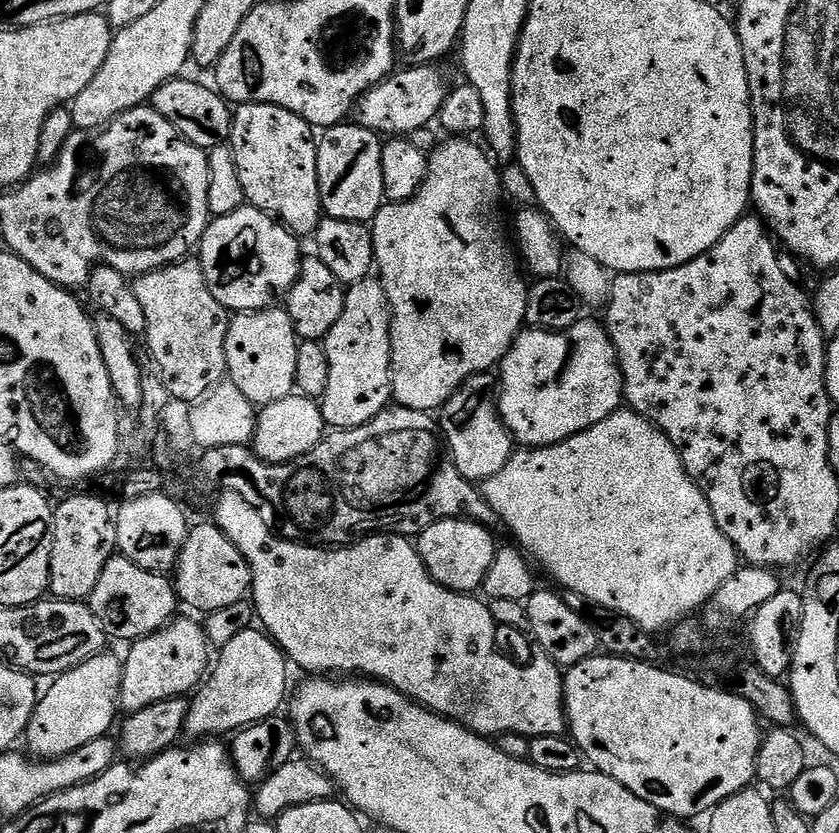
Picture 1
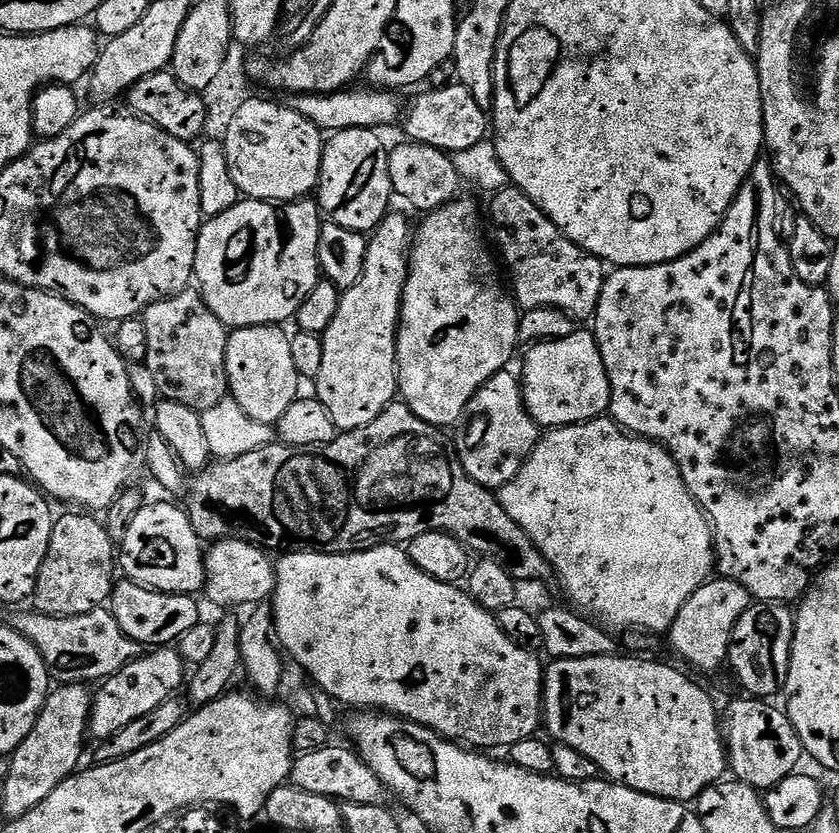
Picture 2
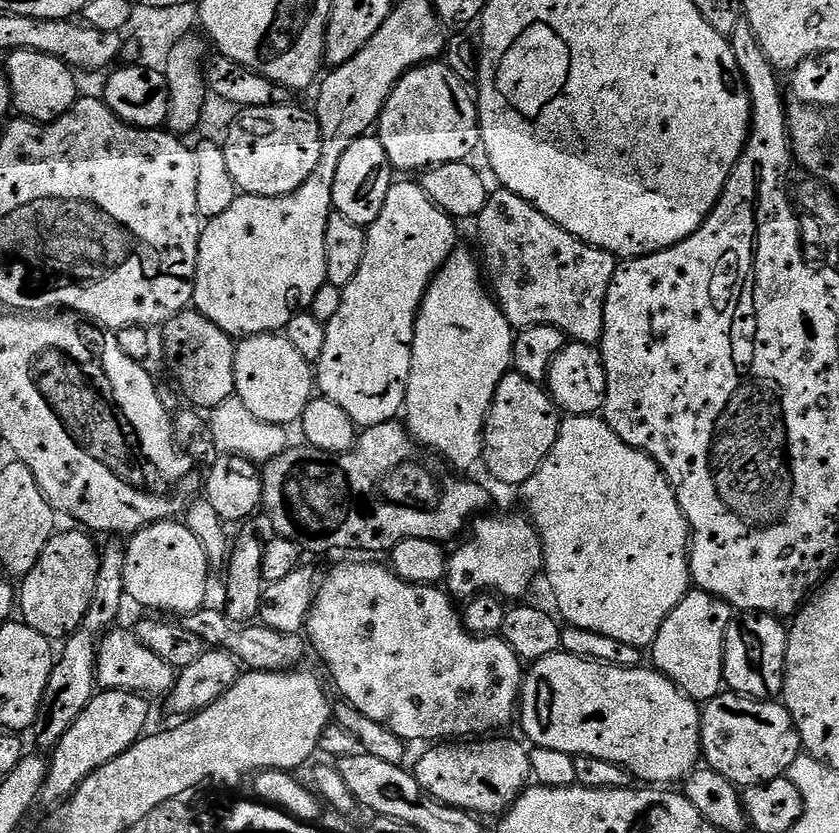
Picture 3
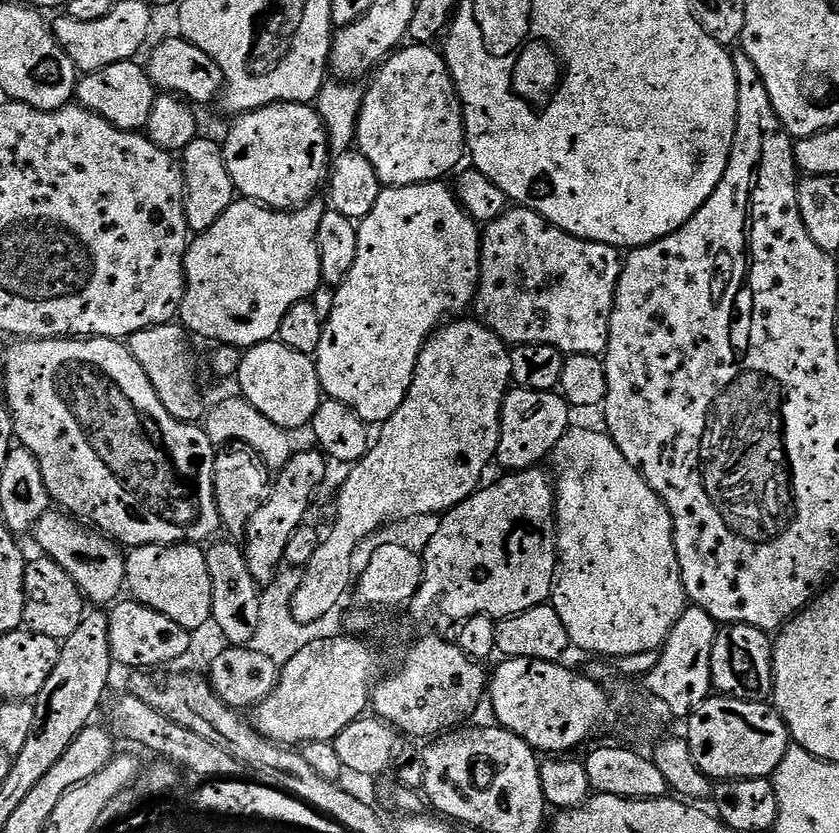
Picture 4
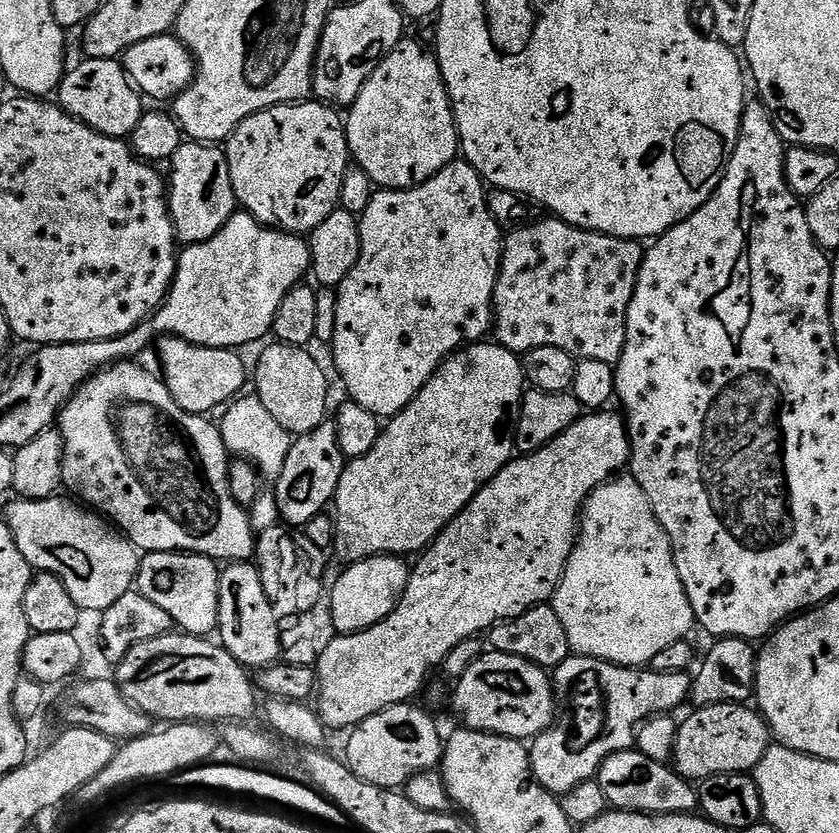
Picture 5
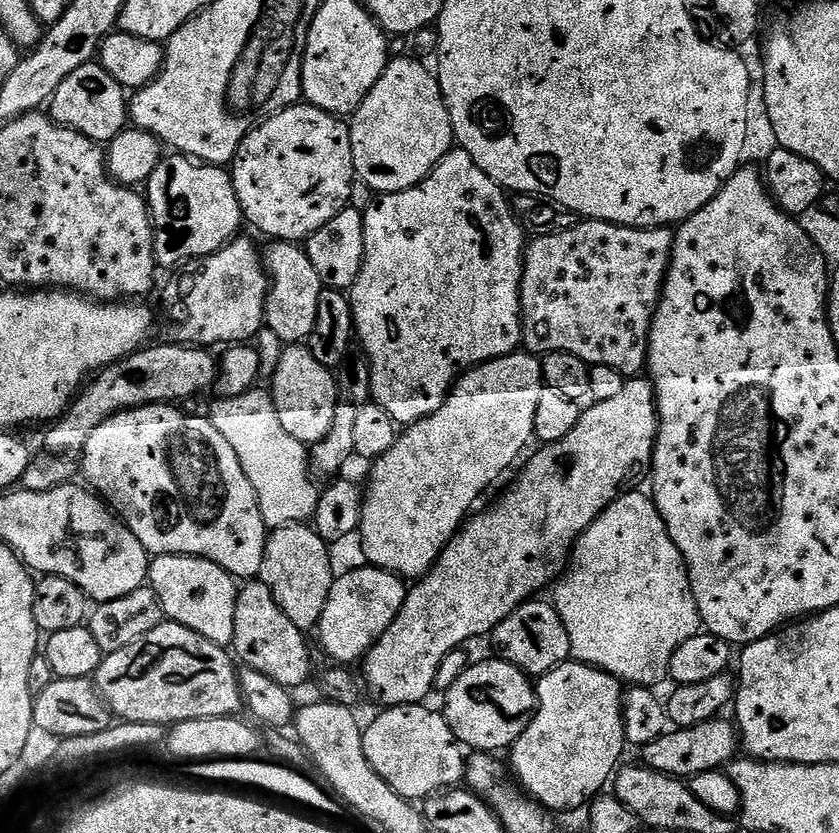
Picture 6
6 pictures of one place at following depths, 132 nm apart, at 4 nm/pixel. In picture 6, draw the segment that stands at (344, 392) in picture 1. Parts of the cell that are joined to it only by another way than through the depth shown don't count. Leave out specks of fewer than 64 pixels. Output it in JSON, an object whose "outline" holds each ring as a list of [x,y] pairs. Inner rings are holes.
{"outline":[[[456,146],[452,151],[448,152],[442,158],[442,162],[438,162],[438,166],[432,172],[431,176],[416,184],[410,190],[402,190],[401,192],[389,192],[381,195],[379,199],[366,209],[364,212],[364,261],[362,262],[362,270],[358,274],[358,278],[353,282],[350,289],[350,299],[352,301],[352,327],[354,329],[355,339],[361,344],[363,355],[368,358],[370,366],[370,374],[372,375],[372,395],[371,399],[378,406],[382,406],[382,410],[386,410],[386,414],[390,414],[390,418],[396,420],[397,425],[407,426],[416,424],[422,418],[433,416],[446,402],[448,392],[452,389],[452,385],[456,383],[458,377],[467,372],[470,368],[475,368],[478,364],[484,364],[487,360],[497,360],[503,356],[509,356],[511,352],[517,351],[521,347],[522,337],[524,334],[524,321],[520,319],[520,282],[524,273],[524,249],[526,247],[526,228],[519,216],[512,210],[512,201],[506,195],[505,189],[495,184],[487,174],[474,162],[474,158],[470,158],[470,154],[466,154],[464,149]]]}

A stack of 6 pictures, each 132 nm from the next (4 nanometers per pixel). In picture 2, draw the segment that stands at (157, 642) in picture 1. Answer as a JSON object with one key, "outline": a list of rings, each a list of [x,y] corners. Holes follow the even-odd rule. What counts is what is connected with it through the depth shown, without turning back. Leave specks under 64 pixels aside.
{"outline":[[[160,646],[155,650],[145,651],[137,660],[131,660],[118,674],[103,681],[100,689],[95,689],[92,697],[92,713],[88,719],[88,730],[93,741],[108,740],[122,726],[130,726],[134,718],[142,718],[142,714],[150,714],[162,702],[173,699],[176,692],[185,687],[186,665],[179,651],[172,646]]]}

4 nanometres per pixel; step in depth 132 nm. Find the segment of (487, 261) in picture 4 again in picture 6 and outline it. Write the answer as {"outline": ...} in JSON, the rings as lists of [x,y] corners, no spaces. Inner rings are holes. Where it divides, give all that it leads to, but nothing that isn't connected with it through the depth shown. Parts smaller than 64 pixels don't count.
{"outline":[[[584,218],[573,228],[529,239],[524,249],[524,273],[520,282],[523,347],[533,354],[574,354],[589,366],[610,366],[625,378],[643,373],[648,355],[648,328],[660,299],[664,275],[672,261],[673,235],[671,227],[627,228]]]}

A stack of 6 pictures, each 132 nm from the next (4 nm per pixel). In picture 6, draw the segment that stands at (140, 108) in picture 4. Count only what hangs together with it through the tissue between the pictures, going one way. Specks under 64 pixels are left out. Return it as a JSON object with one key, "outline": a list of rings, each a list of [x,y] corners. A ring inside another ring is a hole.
{"outline":[[[100,63],[83,64],[58,86],[50,101],[50,115],[54,123],[73,128],[97,144],[107,146],[119,132],[129,127],[130,96],[110,74],[106,74]]]}

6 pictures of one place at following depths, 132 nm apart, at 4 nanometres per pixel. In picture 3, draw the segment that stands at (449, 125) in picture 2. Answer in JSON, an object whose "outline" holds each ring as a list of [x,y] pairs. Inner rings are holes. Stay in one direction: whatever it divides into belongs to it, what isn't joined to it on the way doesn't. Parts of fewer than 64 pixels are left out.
{"outline":[[[429,62],[420,65],[419,68],[411,68],[405,74],[404,77],[399,80],[394,86],[394,90],[390,94],[390,98],[386,102],[386,106],[382,110],[380,119],[378,121],[378,139],[382,142],[382,150],[386,150],[388,155],[388,160],[392,163],[393,169],[402,171],[404,174],[412,174],[408,172],[419,173],[425,168],[433,168],[439,164],[449,164],[450,162],[458,162],[459,160],[467,161],[469,159],[468,155],[472,151],[479,149],[481,147],[480,143],[480,114],[476,111],[476,101],[474,99],[473,93],[470,91],[468,93],[469,85],[465,81],[458,78],[458,74],[454,74],[454,70],[450,70],[447,63],[444,62]]]}

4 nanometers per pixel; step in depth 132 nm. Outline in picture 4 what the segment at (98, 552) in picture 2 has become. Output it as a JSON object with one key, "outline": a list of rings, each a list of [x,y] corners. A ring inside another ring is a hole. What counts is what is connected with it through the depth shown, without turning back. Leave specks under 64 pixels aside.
{"outline":[[[40,554],[37,560],[29,559],[24,565],[24,623],[23,627],[34,634],[46,634],[46,638],[66,641],[82,625],[86,617],[86,599],[74,578],[51,557]]]}

